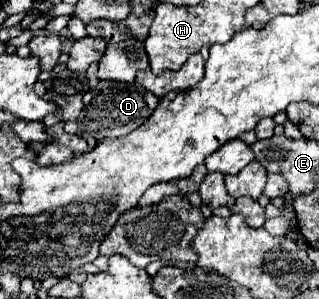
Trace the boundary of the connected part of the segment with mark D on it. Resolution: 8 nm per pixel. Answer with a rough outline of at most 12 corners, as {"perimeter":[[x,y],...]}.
{"perimeter":[[99,81],[65,131],[101,141],[137,129],[159,99],[135,83]]}

